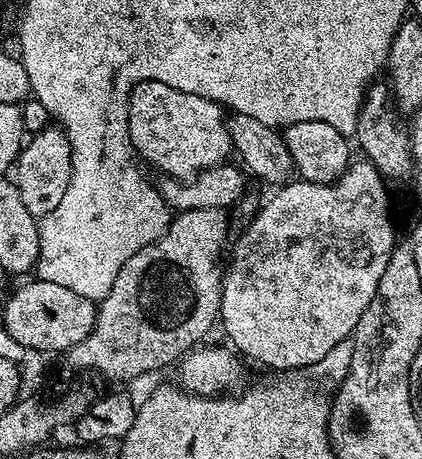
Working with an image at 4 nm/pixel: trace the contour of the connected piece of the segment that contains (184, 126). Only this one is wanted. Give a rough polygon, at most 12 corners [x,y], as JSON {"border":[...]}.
{"border":[[158,79],[129,92],[129,142],[165,171],[231,155],[222,106]]}

